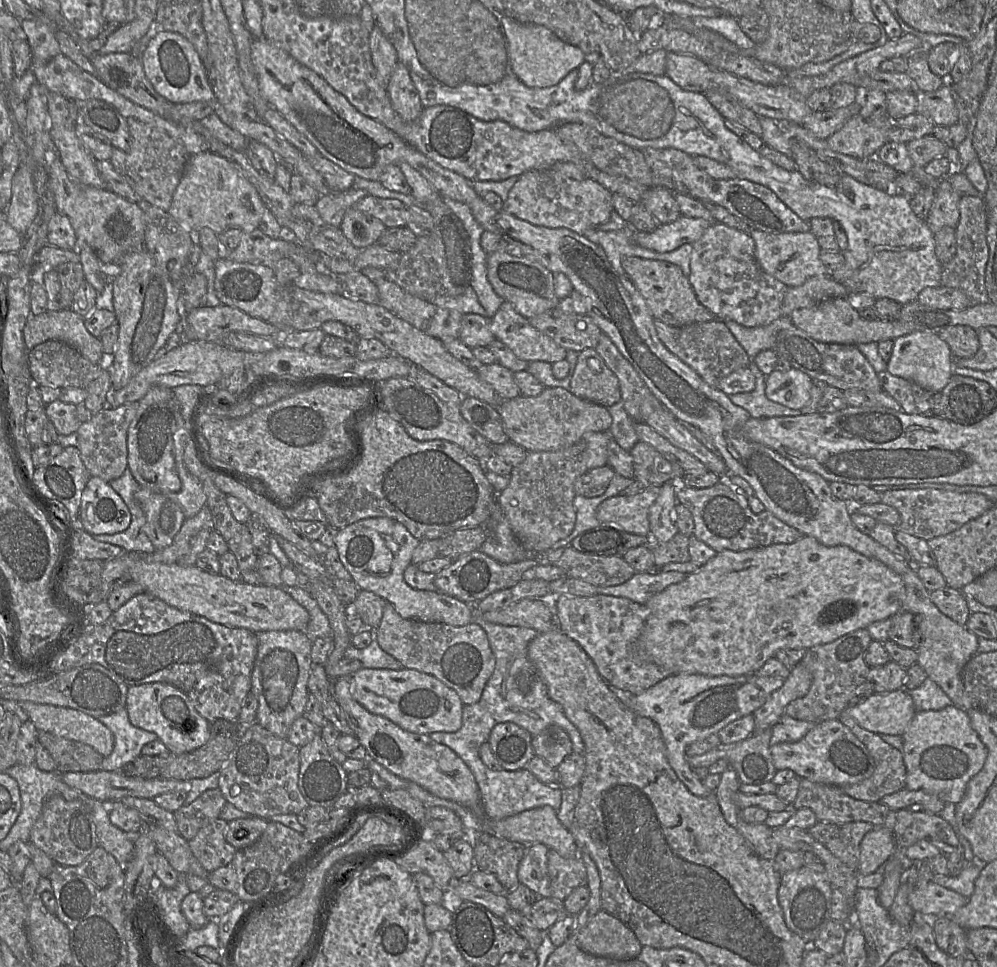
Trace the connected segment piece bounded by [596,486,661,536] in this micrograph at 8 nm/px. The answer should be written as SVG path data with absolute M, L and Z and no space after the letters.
M647 486L634 496L617 495L603 501L596 510L600 523L611 523L625 531L650 535L649 509L657 499L661 486Z

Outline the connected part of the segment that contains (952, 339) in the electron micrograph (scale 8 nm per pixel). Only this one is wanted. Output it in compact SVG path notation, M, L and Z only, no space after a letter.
M956 325L939 332L938 337L945 341L955 359L972 358L979 349L977 332L970 326Z

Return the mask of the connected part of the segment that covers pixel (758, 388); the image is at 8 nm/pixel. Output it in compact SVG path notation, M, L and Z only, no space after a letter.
M753 360L749 363L749 369L755 377L755 388L751 392L729 395L733 404L745 409L753 418L797 416L801 414L800 409L791 409L769 400L765 394L766 375L760 371Z

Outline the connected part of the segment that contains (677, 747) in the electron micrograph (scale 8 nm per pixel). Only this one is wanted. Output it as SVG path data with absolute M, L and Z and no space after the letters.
M672 674L644 692L633 695L625 704L640 716L654 721L661 732L666 757L679 780L690 793L706 797L711 793L692 772L687 761L686 748L693 742L717 734L729 723L752 714L762 706L768 696L783 685L780 677L757 676L705 676L701 674Z

